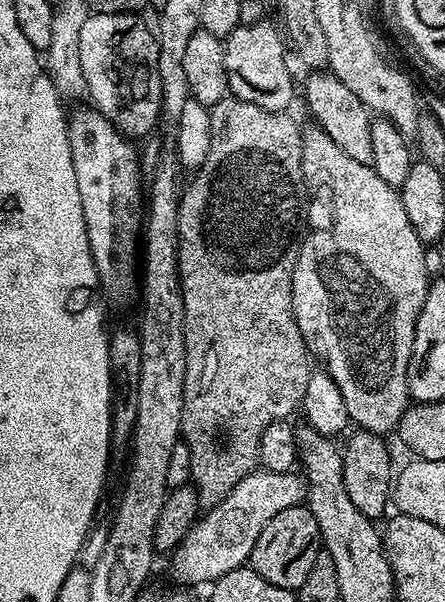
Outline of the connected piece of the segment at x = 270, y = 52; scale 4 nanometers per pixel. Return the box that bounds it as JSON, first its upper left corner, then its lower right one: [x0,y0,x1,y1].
[223,19,297,113]

